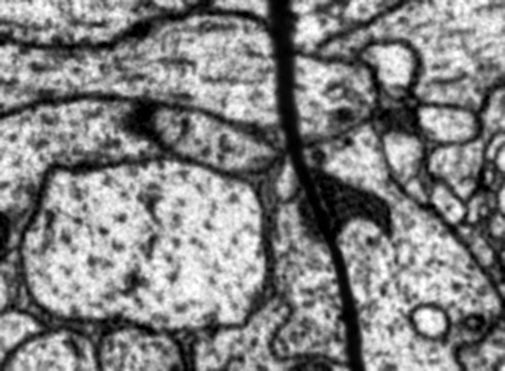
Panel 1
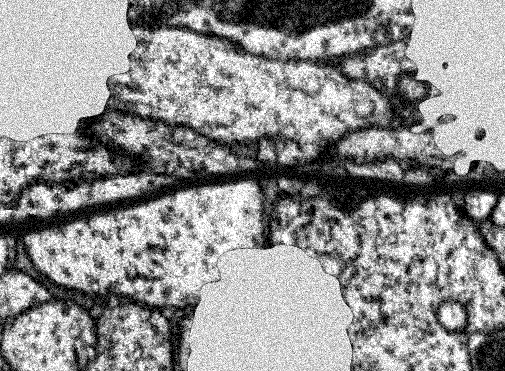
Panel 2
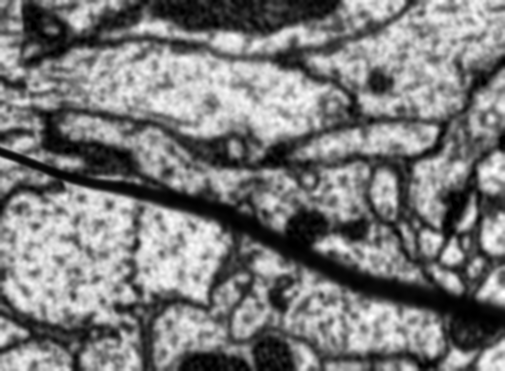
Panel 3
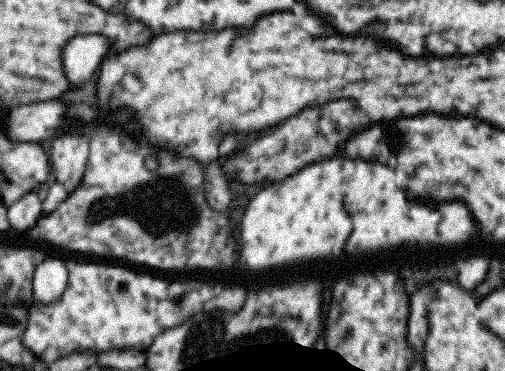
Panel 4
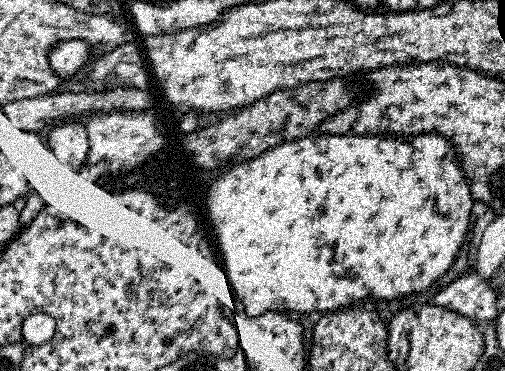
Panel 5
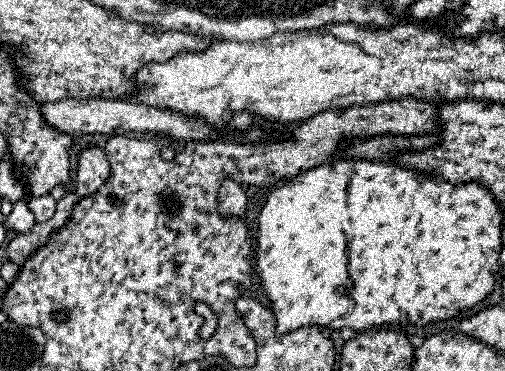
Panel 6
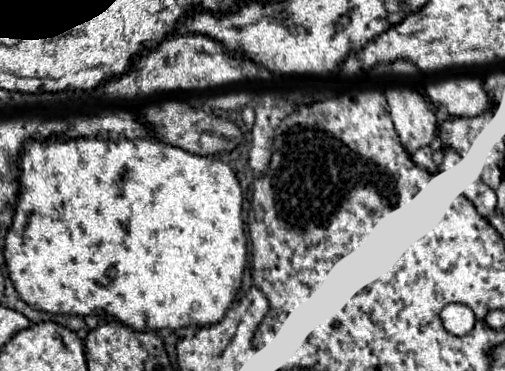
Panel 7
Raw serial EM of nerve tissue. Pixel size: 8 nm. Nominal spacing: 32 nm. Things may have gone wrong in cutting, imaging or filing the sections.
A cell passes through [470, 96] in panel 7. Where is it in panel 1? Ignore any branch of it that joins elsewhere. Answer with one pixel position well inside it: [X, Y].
[440, 124]

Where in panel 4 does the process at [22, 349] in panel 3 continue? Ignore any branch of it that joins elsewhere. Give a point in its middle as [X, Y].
[452, 340]

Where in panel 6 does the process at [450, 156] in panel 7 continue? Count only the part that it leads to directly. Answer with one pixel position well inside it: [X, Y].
[43, 207]

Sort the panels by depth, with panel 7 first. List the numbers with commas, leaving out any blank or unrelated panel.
7, 1, 4, 5, 2, 3, 6

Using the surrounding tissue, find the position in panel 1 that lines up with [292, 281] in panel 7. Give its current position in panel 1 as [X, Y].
[318, 292]

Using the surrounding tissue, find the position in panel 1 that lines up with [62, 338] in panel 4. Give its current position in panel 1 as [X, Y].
[415, 370]

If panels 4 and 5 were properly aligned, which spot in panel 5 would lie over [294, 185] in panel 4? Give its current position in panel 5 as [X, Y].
[263, 162]

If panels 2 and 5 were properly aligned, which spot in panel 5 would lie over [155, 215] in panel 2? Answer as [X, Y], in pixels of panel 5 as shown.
[330, 214]

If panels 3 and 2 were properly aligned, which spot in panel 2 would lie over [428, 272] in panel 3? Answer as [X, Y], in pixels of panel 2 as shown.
[477, 232]

